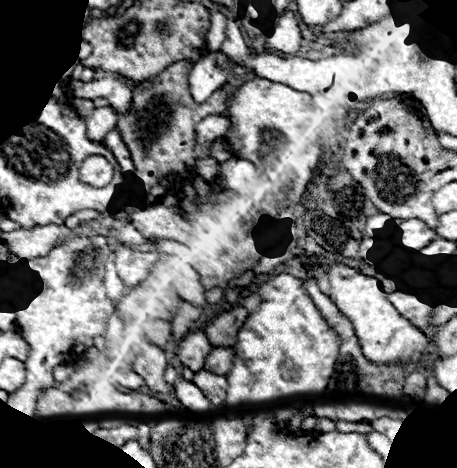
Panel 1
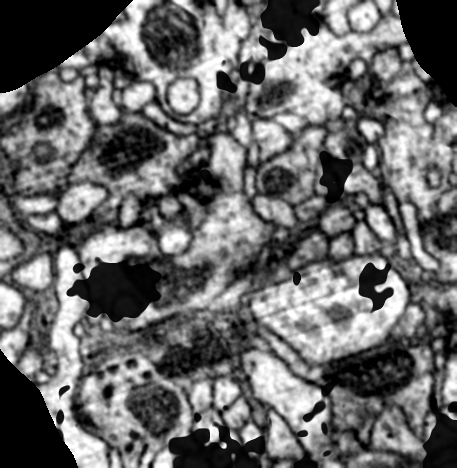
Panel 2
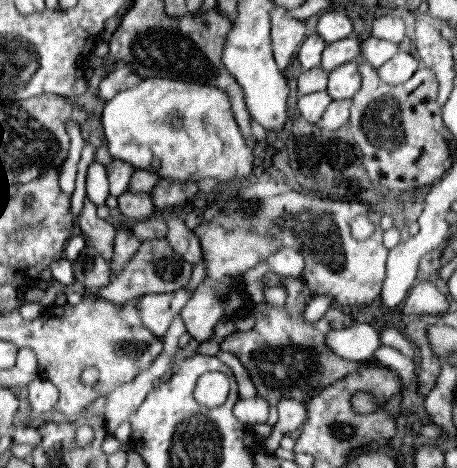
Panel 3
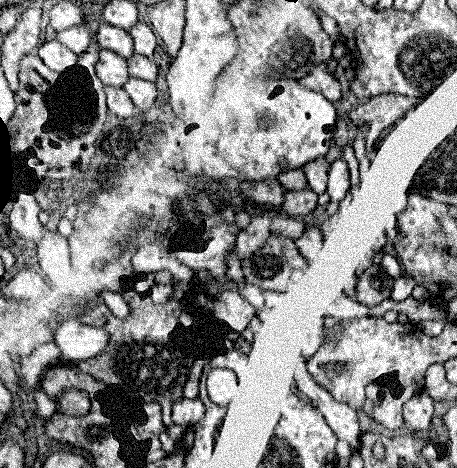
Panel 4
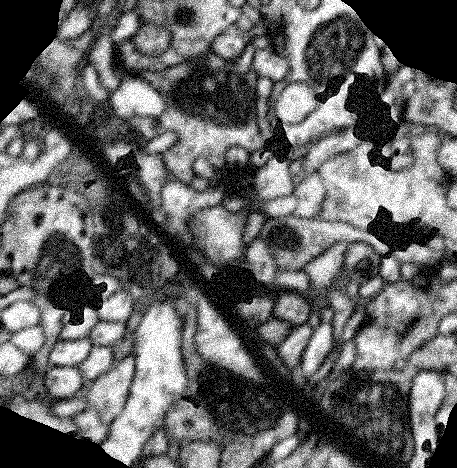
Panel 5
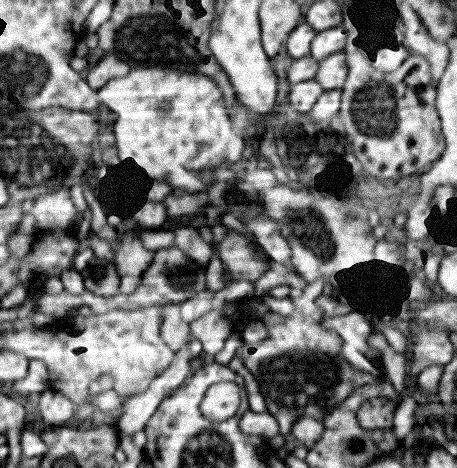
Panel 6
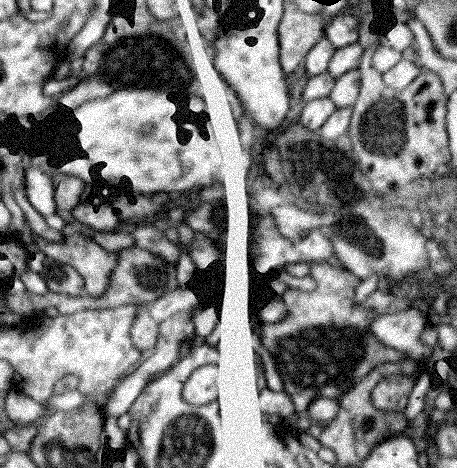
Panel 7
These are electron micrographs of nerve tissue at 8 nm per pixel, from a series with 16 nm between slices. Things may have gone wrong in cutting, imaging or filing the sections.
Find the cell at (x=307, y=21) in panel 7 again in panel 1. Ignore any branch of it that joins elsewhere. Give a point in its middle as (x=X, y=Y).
(x=417, y=307)

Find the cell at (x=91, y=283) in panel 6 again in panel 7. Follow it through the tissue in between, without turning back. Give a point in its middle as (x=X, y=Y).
(x=62, y=279)

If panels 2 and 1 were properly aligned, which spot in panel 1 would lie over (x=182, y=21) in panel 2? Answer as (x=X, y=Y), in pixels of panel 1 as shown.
(x=21, y=163)

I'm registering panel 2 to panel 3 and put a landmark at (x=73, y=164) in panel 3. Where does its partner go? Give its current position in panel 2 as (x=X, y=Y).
(x=410, y=230)

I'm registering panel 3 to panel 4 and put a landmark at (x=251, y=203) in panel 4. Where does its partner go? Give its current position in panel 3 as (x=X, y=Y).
(x=185, y=204)

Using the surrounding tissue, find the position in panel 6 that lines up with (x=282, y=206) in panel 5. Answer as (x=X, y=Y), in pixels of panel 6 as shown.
(x=193, y=308)

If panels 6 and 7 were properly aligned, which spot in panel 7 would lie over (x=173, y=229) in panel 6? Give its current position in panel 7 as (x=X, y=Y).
(x=132, y=231)

